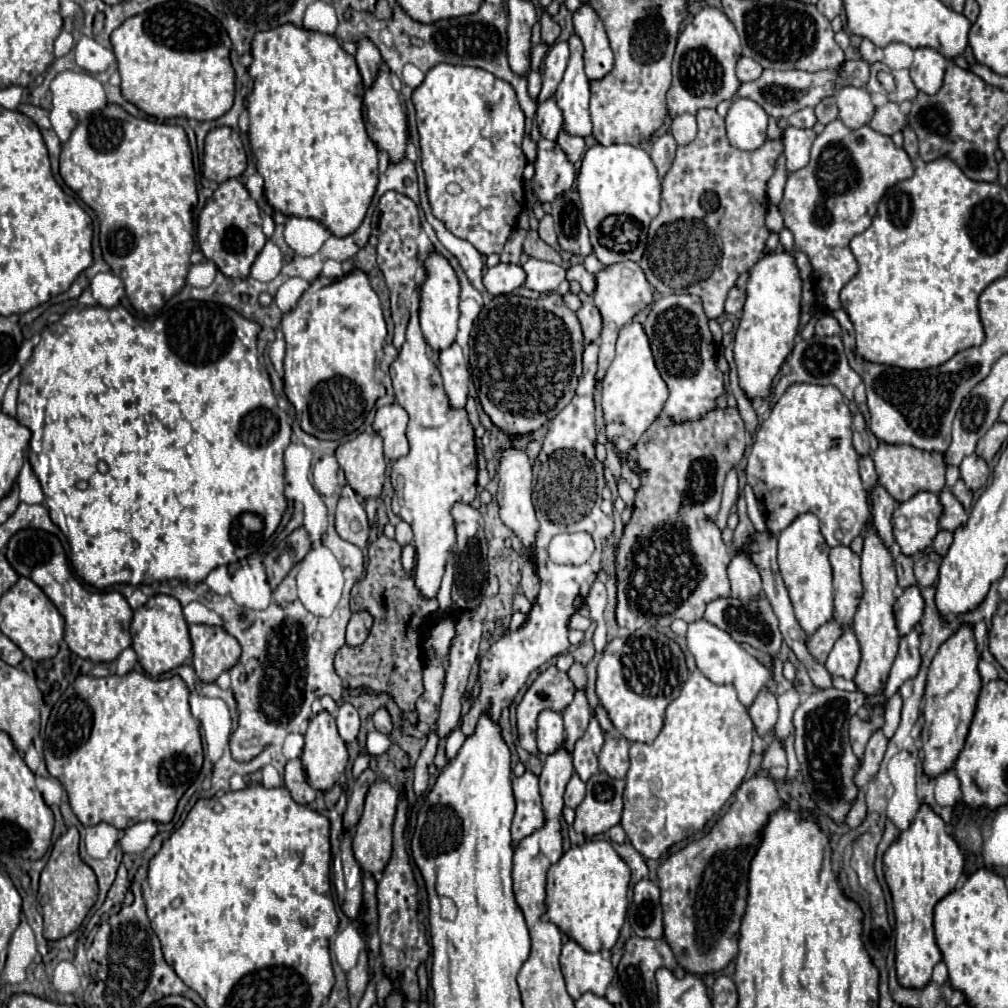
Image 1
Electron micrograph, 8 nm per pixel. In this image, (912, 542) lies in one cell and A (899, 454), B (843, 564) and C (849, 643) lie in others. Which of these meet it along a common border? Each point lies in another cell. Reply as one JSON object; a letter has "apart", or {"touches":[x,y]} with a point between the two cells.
{"A":{"touches":[920,491]},"B":"apart","C":"apart"}

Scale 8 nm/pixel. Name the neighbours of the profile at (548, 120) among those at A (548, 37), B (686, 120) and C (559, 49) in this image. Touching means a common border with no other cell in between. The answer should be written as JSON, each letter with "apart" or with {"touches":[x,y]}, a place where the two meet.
{"A":"apart","B":"apart","C":{"touches":[545,100]}}

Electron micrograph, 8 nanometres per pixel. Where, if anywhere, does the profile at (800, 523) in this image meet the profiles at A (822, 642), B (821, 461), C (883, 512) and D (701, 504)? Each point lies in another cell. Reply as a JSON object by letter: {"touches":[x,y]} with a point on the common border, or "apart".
{"A":{"touches":[820,627]},"B":{"touches":[818,524]},"C":"apart","D":"apart"}

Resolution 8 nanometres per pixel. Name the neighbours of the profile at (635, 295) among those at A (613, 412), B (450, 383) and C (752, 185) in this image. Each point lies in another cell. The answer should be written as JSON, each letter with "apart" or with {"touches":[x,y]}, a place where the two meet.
{"A":{"touches":[614,349]},"B":"apart","C":{"touches":[646,277]}}

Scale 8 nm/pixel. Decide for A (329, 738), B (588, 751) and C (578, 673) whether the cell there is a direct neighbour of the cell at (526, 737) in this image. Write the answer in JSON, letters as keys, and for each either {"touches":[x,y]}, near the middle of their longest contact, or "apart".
{"A":"apart","B":"apart","C":{"touches":[571,680]}}

